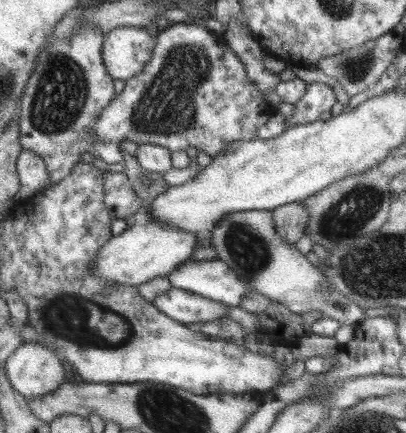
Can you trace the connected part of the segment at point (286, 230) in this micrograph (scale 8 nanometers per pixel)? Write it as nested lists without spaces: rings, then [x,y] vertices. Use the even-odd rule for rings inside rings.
[[[303,201],[285,203],[274,208],[272,213],[275,231],[285,241],[296,244],[300,237],[304,236],[305,224],[309,222],[309,211]]]

